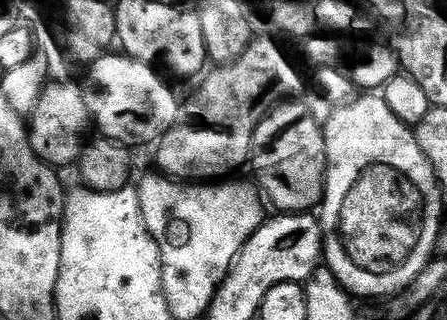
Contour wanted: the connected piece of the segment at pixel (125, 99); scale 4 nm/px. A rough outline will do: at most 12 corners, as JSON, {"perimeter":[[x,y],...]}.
{"perimeter":[[106,52],[85,107],[104,137],[156,143],[178,95],[148,62]]}

